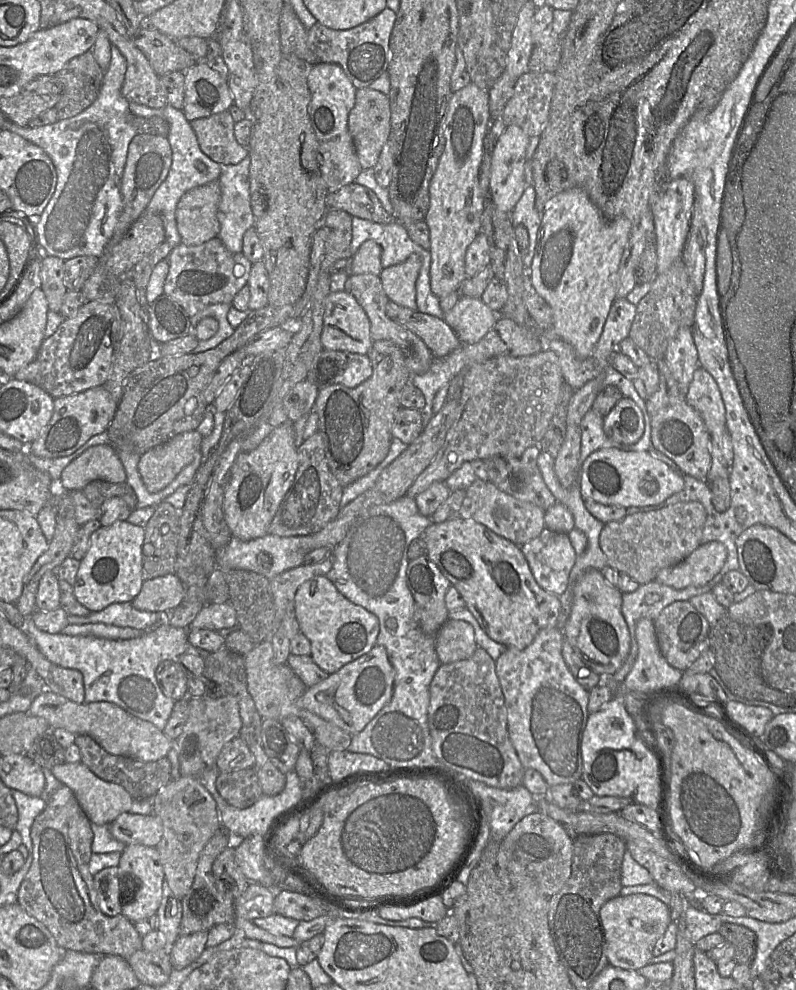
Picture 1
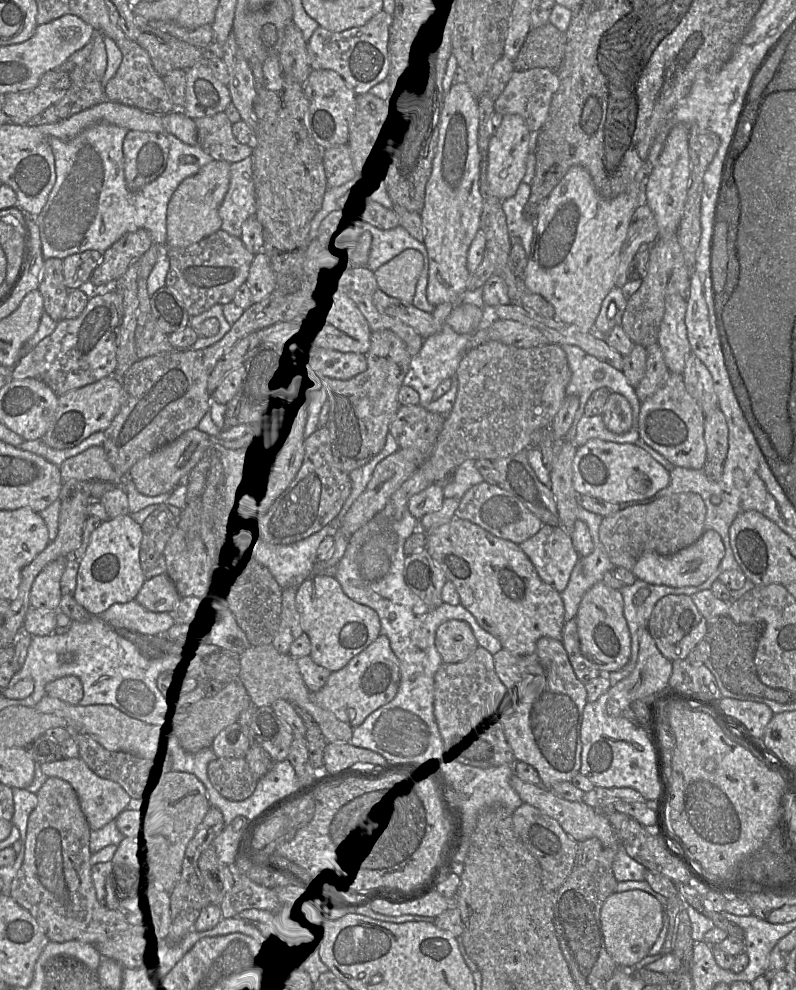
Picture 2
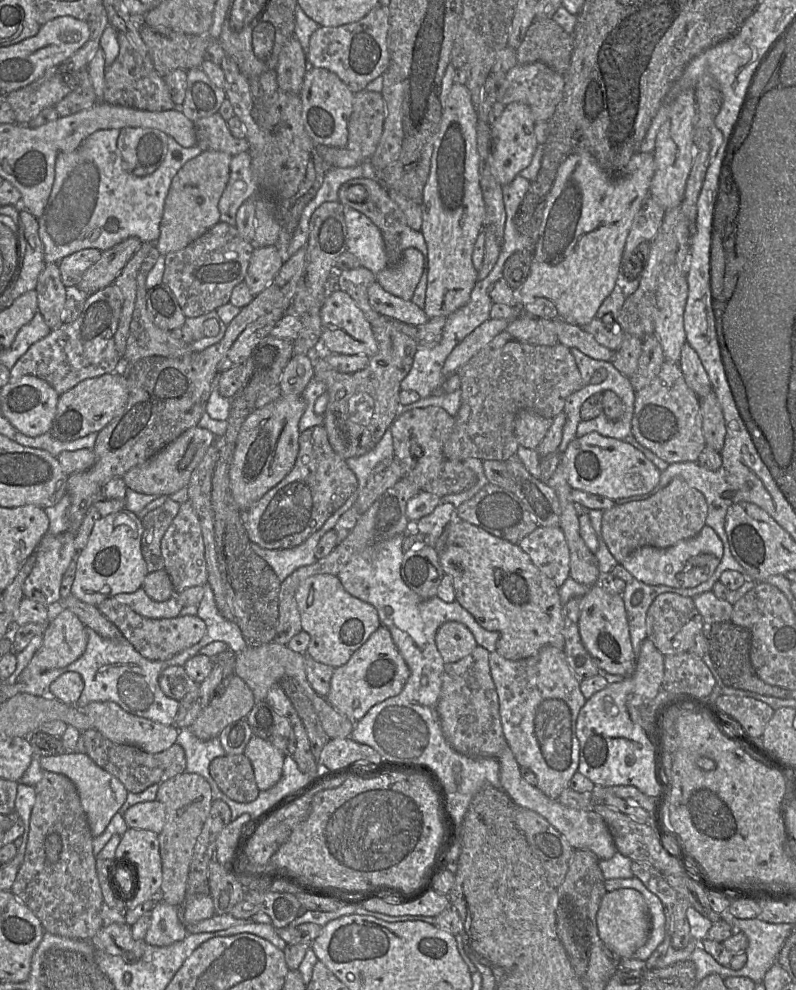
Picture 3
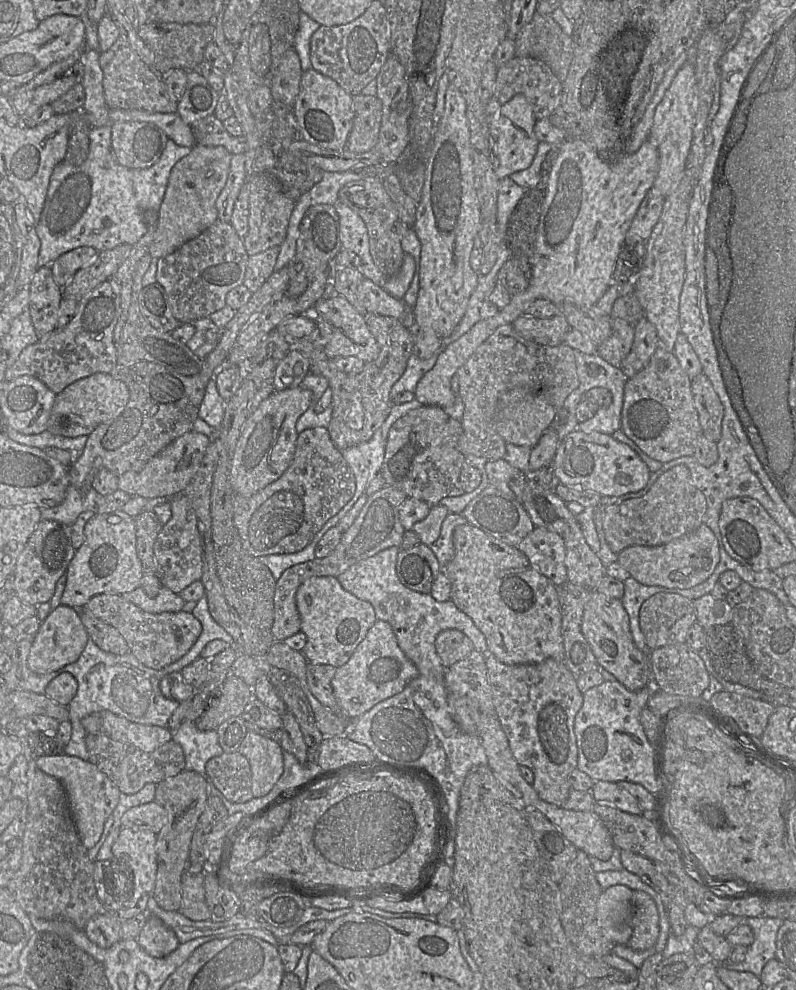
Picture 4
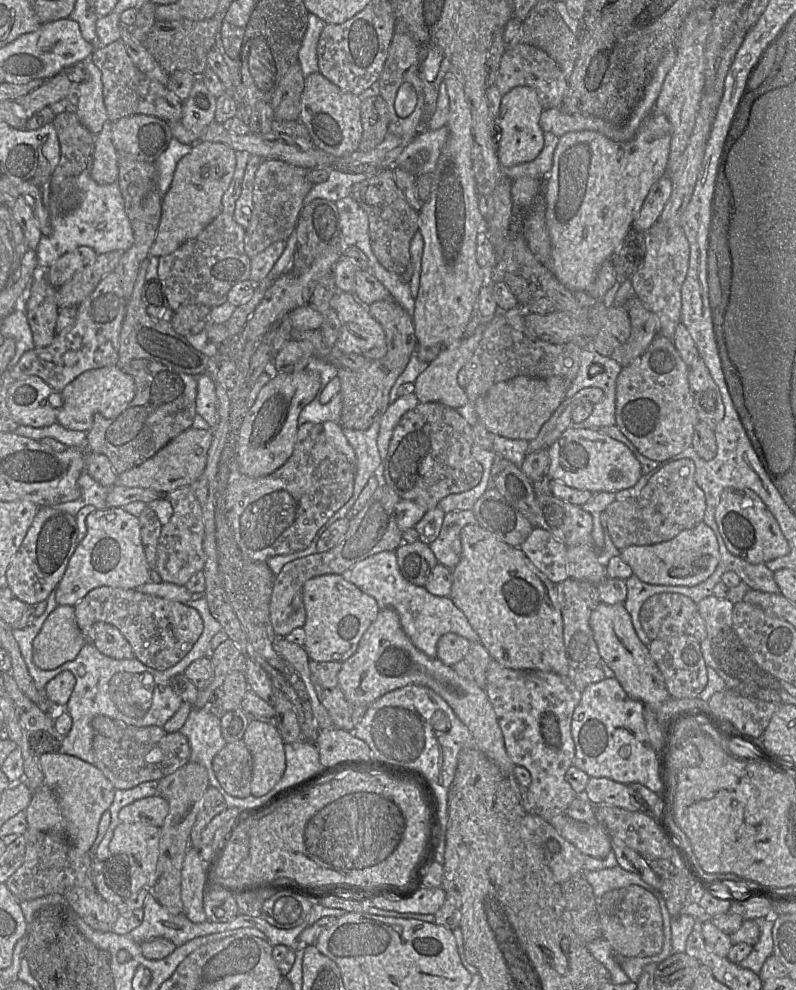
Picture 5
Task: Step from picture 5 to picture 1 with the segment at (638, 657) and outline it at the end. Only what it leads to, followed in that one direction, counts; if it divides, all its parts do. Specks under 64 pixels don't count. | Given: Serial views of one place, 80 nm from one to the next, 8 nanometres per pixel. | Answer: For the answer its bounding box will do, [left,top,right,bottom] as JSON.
[562,570,630,677]

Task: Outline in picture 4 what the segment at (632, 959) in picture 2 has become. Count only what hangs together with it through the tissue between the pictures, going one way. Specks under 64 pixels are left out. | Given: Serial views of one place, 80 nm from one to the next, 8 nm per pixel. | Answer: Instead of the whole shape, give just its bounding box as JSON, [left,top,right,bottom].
[597,885,633,945]

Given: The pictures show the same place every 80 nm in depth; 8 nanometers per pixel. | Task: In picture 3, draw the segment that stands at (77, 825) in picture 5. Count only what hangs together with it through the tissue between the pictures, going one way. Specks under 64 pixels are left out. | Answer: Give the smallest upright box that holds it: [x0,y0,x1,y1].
[39,751,128,837]

